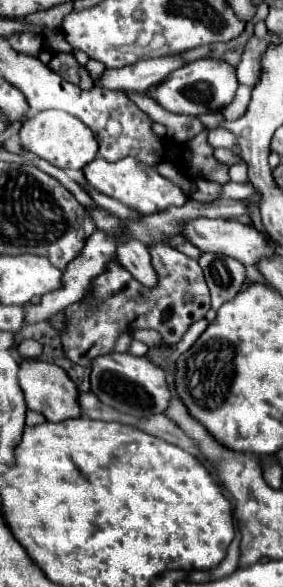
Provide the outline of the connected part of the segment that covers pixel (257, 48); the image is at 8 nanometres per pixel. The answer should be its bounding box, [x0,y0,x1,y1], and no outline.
[237,36,265,84]

